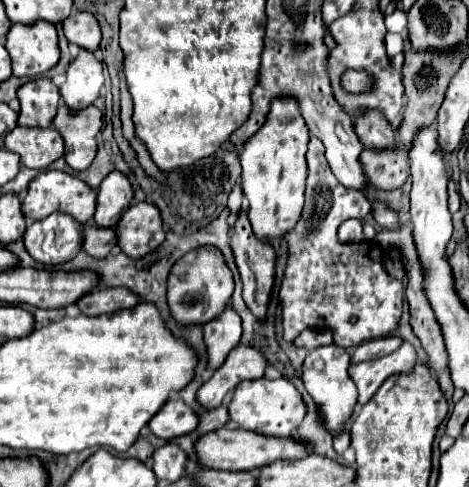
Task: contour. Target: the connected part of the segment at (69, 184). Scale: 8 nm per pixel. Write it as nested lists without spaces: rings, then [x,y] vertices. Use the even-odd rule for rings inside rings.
[[[42,171],[38,177],[34,177],[28,185],[28,193],[22,201],[22,213],[28,219],[28,223],[48,217],[54,211],[62,211],[78,219],[80,223],[86,223],[94,217],[96,207],[96,191],[92,187],[86,187],[78,177],[68,175],[64,171]]]

